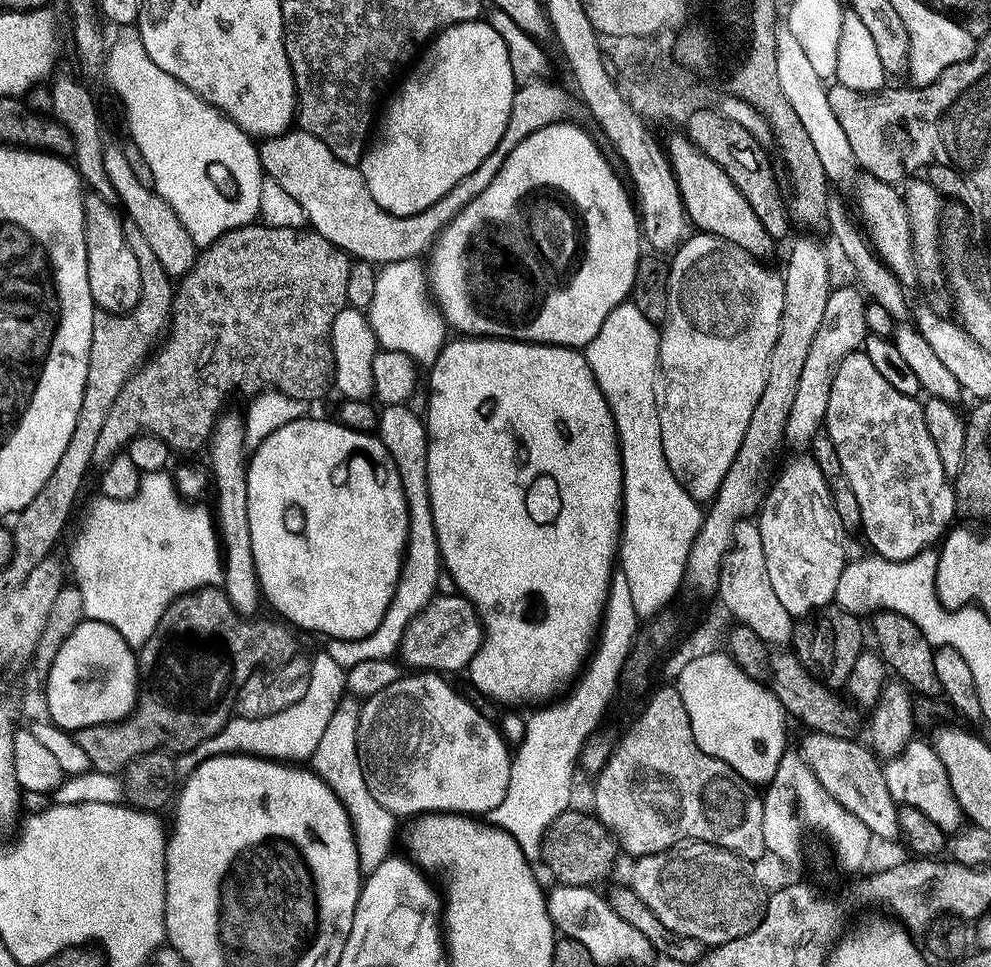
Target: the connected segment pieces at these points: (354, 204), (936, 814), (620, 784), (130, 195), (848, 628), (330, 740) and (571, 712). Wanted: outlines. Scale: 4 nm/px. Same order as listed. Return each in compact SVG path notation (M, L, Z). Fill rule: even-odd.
M536 78L525 83L528 84L525 88L524 85L517 87L516 101L512 107L510 122L506 126L506 134L502 134L502 142L498 142L498 146L490 154L486 154L486 158L482 158L482 166L466 174L466 178L462 178L458 186L442 194L442 198L438 198L434 206L426 206L426 210L413 216L395 216L382 210L382 206L374 202L359 167L353 166L347 159L334 158L326 142L303 130L289 130L282 136L267 137L259 145L260 167L264 169L267 179L278 182L278 186L282 186L282 190L286 190L286 194L290 194L290 198L294 198L298 206L302 206L304 219L311 231L334 242L334 246L348 253L349 257L357 261L365 260L368 263L365 265L368 266L415 260L423 257L423 252L425 255L431 249L444 227L458 218L458 214L462 214L462 210L466 210L466 206L470 206L470 202L474 202L474 198L478 198L478 194L482 194L482 190L486 190L486 186L490 186L490 182L498 178L502 162L510 154L510 150L518 146L518 142L526 142L530 134L571 117L568 116L572 112L571 98L558 85L543 84L542 81L543 79Z
M914 738L898 757L883 765L886 785L894 802L900 806L914 807L930 818L945 834L954 834L961 829L964 815L950 790L945 767L931 743Z
M668 684L655 690L649 695L650 702L645 706L640 716L635 720L634 724L629 728L617 744L613 747L611 755L607 759L604 767L597 775L597 782L594 788L594 814L600 819L601 823L611 831L618 841L619 849L631 858L639 858L646 855L654 855L667 851L668 849L687 842L689 840L704 841L712 843L725 849L739 854L743 859L758 862L762 856L765 857L766 846L764 842L764 834L762 833L762 816L763 816L763 797L753 784L746 782L744 778L732 767L727 766L726 762L721 759L714 758L712 755L706 754L697 744L697 740L693 736L693 727L690 726L690 716L686 713L685 703L682 702L681 694L675 688L675 685Z
M109 143L104 149L104 158L106 177L110 180L115 192L115 199L120 199L119 207L122 209L123 215L145 234L154 254L165 267L166 274L173 278L183 278L195 267L198 255L196 243L190 238L186 226L182 226L178 214L174 214L172 207L156 193L155 188L147 188L142 186L142 182L138 182L134 169L130 166L124 149L119 143L117 145Z
M836 604L830 606L812 618L797 621L790 644L801 664L811 675L829 688L840 690L845 687L852 661L861 653L865 644L864 636L860 633L861 617Z
M344 696L332 714L327 729L323 733L316 750L314 750L310 766L316 775L323 778L342 802L352 822L353 835L356 838L359 866L363 875L373 873L393 853L396 824L398 818L386 810L381 803L370 794L364 782L357 752L357 728L359 724L361 703L357 697Z
M613 571L598 639L578 679L571 685L572 693L565 700L557 699L547 706L537 707L537 712L527 717L524 736L511 757L506 796L492 810L490 820L495 827L514 837L530 862L541 859L541 848L549 828L573 803L572 775L576 768L578 770L584 745L593 739L592 731L599 726L612 699L618 696L620 675L641 624L642 620L634 610L626 574Z

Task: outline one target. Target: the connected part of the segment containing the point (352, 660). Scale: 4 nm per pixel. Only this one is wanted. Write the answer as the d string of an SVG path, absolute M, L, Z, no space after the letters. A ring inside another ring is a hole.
M407 403L387 405L380 412L378 435L386 446L394 466L398 470L398 478L402 478L402 494L406 498L408 508L408 540L405 548L403 566L400 568L399 582L390 606L383 615L377 630L362 639L329 639L326 651L336 663L345 670L359 662L376 659L391 659L398 651L401 638L409 624L429 605L437 593L438 580L442 578L442 561L437 534L434 532L433 512L429 502L429 482L426 474L426 458L428 457L428 430L425 421L408 408Z

